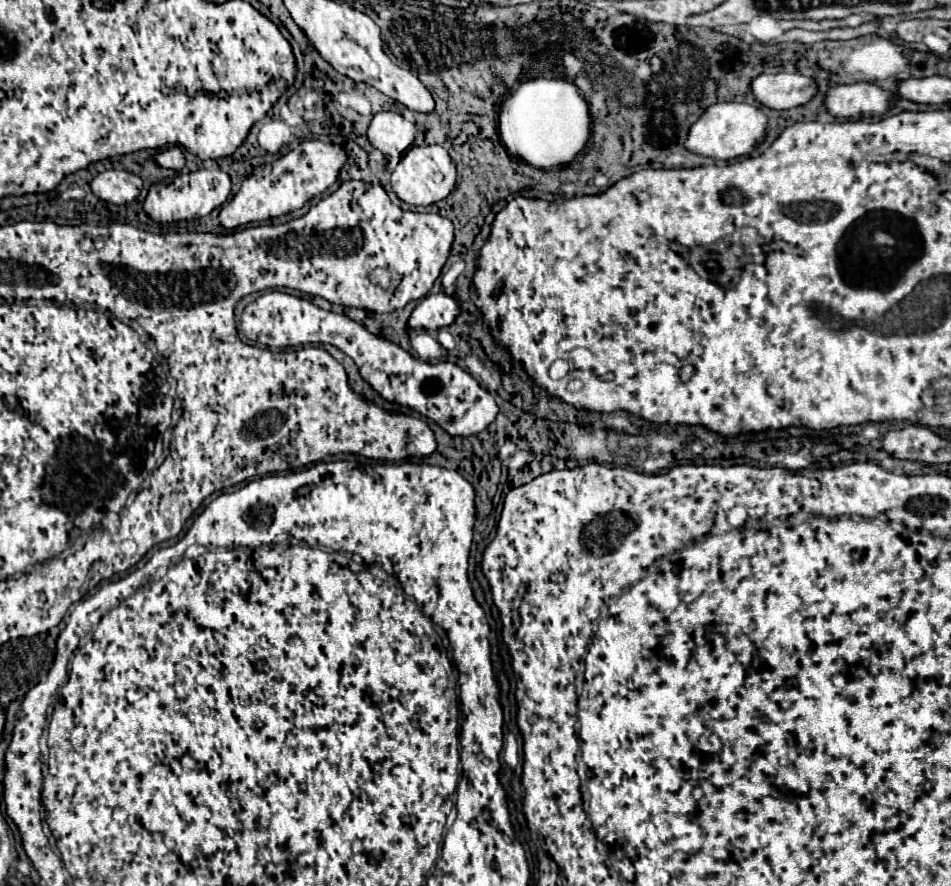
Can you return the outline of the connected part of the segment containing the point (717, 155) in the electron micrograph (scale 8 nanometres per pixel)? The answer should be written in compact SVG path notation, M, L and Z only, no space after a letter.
M735 101L719 102L715 106L709 106L699 116L695 126L691 126L683 146L699 156L709 156L715 160L731 160L737 156L751 154L765 138L765 126L767 126L767 118L759 108Z

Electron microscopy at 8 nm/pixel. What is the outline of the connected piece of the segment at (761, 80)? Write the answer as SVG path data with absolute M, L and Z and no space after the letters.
M759 74L751 80L755 100L771 110L789 110L817 94L815 80L801 74Z

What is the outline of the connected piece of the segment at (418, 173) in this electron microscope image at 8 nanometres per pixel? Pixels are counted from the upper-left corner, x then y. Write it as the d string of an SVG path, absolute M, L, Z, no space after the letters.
M411 146L391 174L391 188L399 200L411 206L429 206L451 194L455 188L455 164L443 146Z

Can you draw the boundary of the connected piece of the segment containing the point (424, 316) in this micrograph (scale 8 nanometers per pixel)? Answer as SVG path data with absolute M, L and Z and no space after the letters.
M443 292L425 296L415 310L411 312L407 326L413 330L439 330L443 326L453 324L459 314L459 302Z

